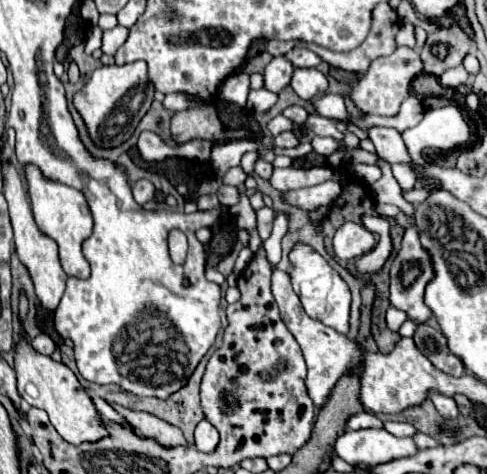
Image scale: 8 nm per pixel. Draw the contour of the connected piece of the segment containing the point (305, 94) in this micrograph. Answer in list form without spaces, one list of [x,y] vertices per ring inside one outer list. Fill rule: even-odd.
[[[296,67],[290,79],[292,89],[306,101],[312,101],[316,95],[324,95],[328,79],[318,69],[300,69]]]

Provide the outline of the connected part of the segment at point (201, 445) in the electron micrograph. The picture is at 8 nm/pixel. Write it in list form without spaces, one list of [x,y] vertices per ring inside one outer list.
[[[202,419],[198,425],[196,425],[196,449],[198,451],[204,451],[204,453],[212,453],[216,447],[218,447],[218,431],[212,423],[208,423],[206,419]]]

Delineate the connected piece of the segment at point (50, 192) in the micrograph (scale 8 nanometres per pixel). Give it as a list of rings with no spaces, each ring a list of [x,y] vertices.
[[[26,165],[24,167],[26,177],[28,177],[28,191],[30,191],[30,203],[32,203],[32,213],[36,219],[38,229],[46,235],[52,237],[58,245],[60,253],[60,263],[66,275],[78,277],[78,279],[88,279],[90,277],[90,265],[82,255],[82,243],[92,235],[92,215],[90,207],[86,203],[86,197],[82,191],[56,183],[56,181],[46,181],[40,173],[38,167]]]

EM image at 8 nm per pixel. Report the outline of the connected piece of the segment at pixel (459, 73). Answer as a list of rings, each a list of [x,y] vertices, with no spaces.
[[[464,67],[448,69],[448,71],[440,77],[440,83],[442,83],[444,87],[452,87],[452,89],[456,89],[456,87],[460,87],[460,85],[466,85],[466,81],[468,81],[468,73],[466,73]]]

